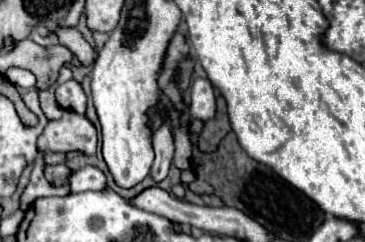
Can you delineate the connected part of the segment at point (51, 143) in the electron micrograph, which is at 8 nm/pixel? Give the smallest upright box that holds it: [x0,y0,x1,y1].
[38,110,98,154]

